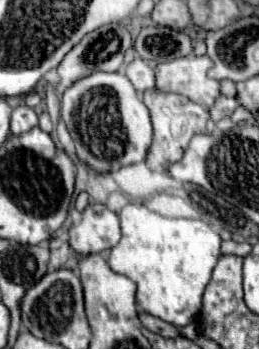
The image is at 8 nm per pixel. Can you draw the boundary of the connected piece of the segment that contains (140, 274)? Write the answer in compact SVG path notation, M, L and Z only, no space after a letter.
M127 204L119 212L121 240L111 250L109 266L137 284L137 304L151 316L175 326L187 326L201 310L201 298L219 260L221 238L203 220L165 218L145 204Z

